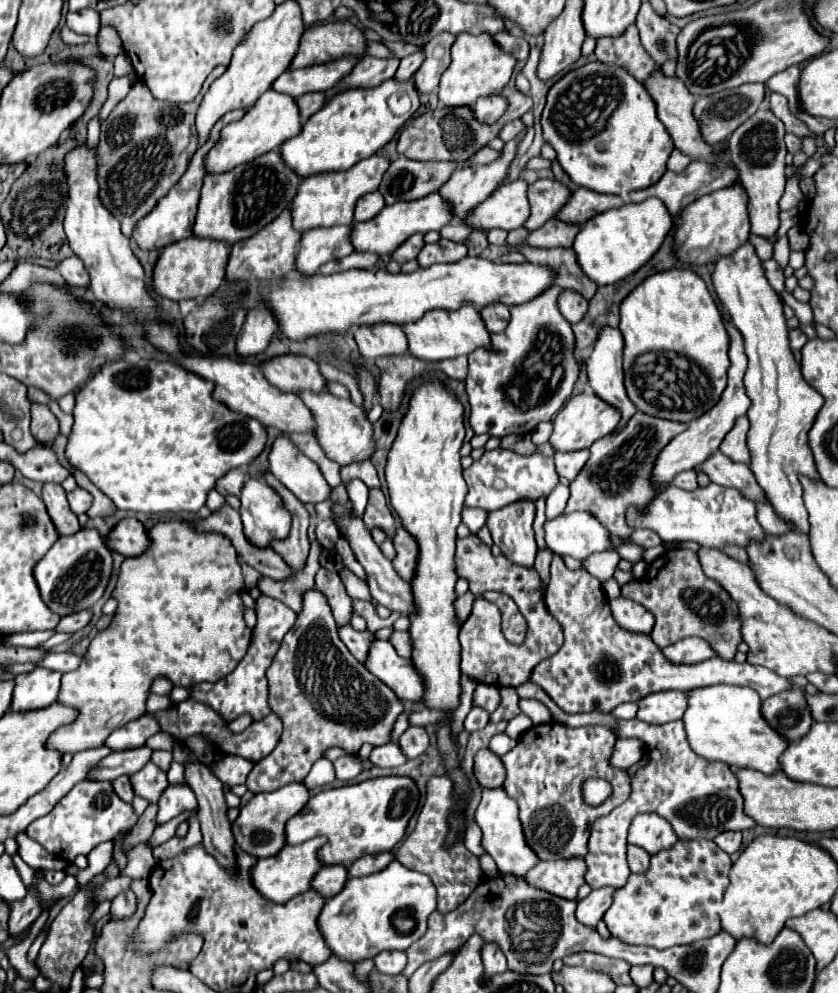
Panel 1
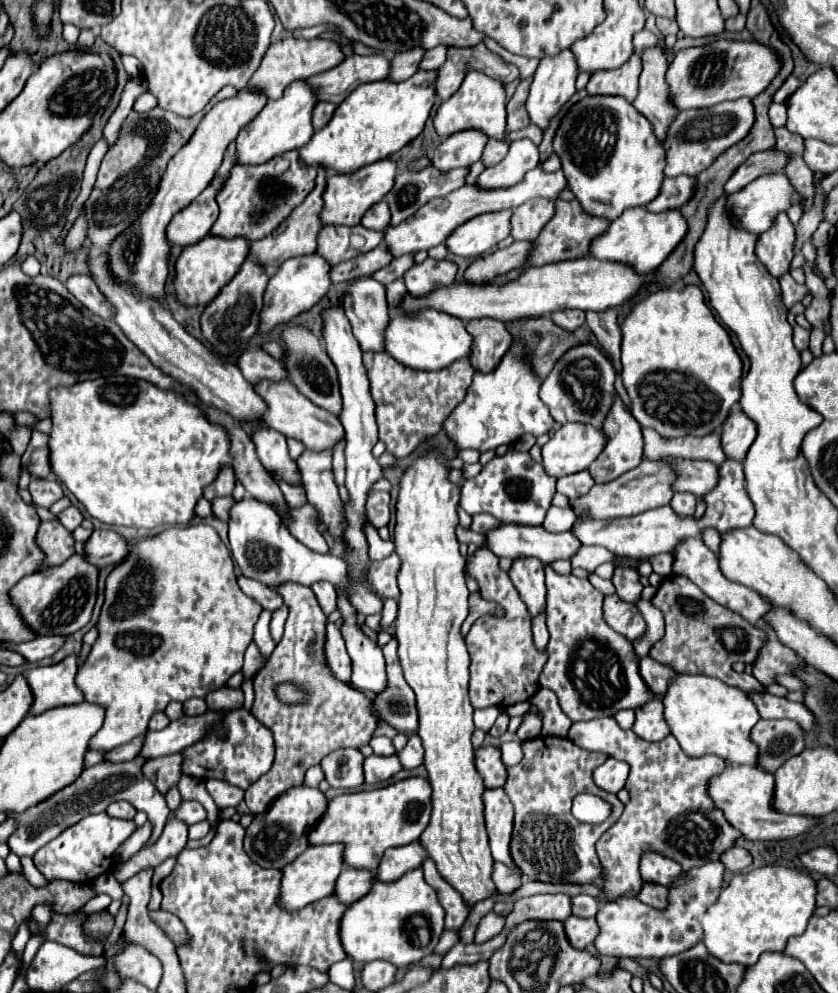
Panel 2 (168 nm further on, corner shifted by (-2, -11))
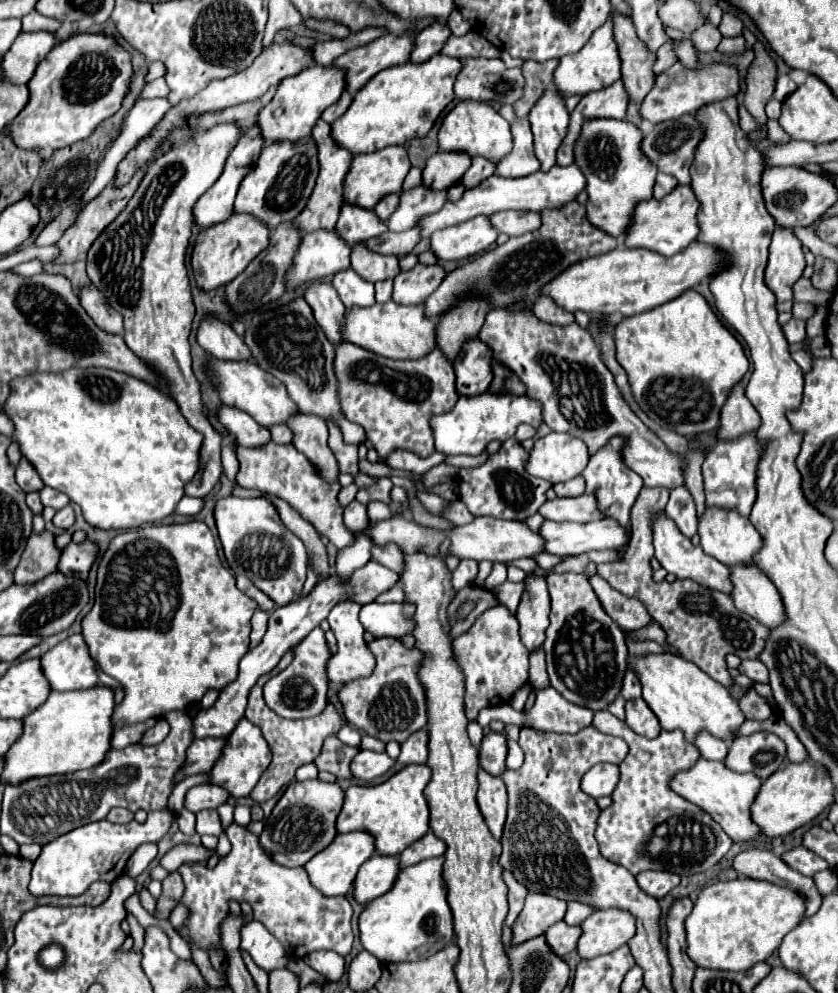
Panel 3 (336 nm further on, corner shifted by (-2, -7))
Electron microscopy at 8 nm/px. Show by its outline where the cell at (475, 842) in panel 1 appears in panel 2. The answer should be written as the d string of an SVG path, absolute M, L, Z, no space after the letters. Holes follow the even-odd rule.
M494 863L494 883L498 887L498 895L510 895L522 887L520 873L512 873L512 869Z

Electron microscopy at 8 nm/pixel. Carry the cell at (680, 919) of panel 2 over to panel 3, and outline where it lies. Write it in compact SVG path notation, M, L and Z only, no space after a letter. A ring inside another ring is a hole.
M600 909L582 923L582 937L578 941L578 955L594 959L612 953L628 943L636 933L636 917L624 909Z

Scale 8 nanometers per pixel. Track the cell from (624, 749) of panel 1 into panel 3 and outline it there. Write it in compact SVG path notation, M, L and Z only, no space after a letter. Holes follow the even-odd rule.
M598 763L582 777L582 791L590 797L610 795L620 781L620 769L616 763Z

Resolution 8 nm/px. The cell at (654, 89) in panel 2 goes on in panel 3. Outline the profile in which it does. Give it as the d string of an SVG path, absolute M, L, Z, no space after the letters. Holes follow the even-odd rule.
M614 13L614 33L620 49L620 71L626 91L632 103L640 105L648 95L648 89L652 89L652 85L656 83L656 73L652 69L656 63L656 53L650 51L644 41L640 41L632 21L622 17L620 13Z

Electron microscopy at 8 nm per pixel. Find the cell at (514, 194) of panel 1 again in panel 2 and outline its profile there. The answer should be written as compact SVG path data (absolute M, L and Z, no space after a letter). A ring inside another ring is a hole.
M512 211L484 213L460 225L446 241L448 251L458 257L480 257L510 235L510 215Z

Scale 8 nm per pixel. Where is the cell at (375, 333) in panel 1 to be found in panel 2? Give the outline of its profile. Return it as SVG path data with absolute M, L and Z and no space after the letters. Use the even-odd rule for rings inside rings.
M370 277L356 279L346 287L342 305L362 351L384 351L384 329L390 317L384 285Z

